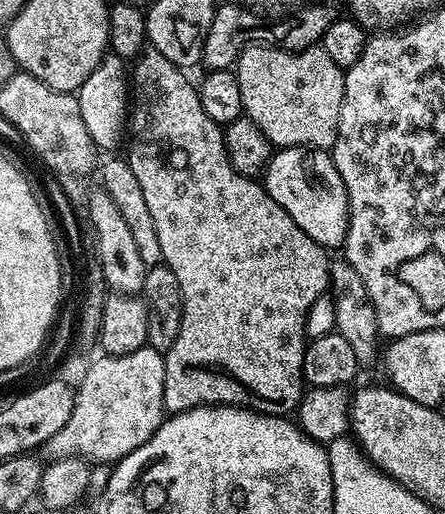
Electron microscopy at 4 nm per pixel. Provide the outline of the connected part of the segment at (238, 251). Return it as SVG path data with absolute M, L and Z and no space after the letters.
M147 48L138 54L132 65L132 116L128 125L138 134L130 145L128 160L136 175L140 188L144 191L144 200L148 202L148 211L152 214L152 224L156 227L156 235L160 238L160 251L166 266L174 272L180 283L182 296L182 322L180 335L176 335L176 343L164 354L166 358L166 382L164 383L164 399L162 404L165 412L170 415L184 413L206 405L237 405L243 409L254 410L267 415L290 415L297 410L304 396L302 379L302 364L306 354L308 336L305 319L309 309L316 303L318 297L327 292L330 284L331 258L327 250L317 245L296 223L292 223L292 215L268 195L265 184L259 183L253 177L240 175L232 167L226 154L223 126L208 119L208 111L200 103L200 95L195 82L190 82L185 72L172 63L172 59L164 59L160 51Z

